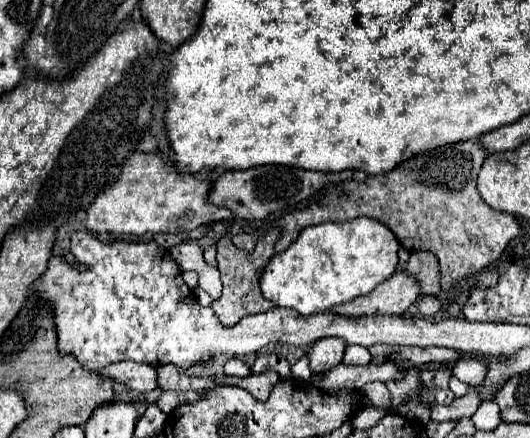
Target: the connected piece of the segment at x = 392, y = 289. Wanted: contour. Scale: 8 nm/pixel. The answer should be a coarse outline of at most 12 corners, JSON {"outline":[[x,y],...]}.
{"outline":[[396,271],[372,293],[330,311],[346,317],[404,315],[420,291]]}

